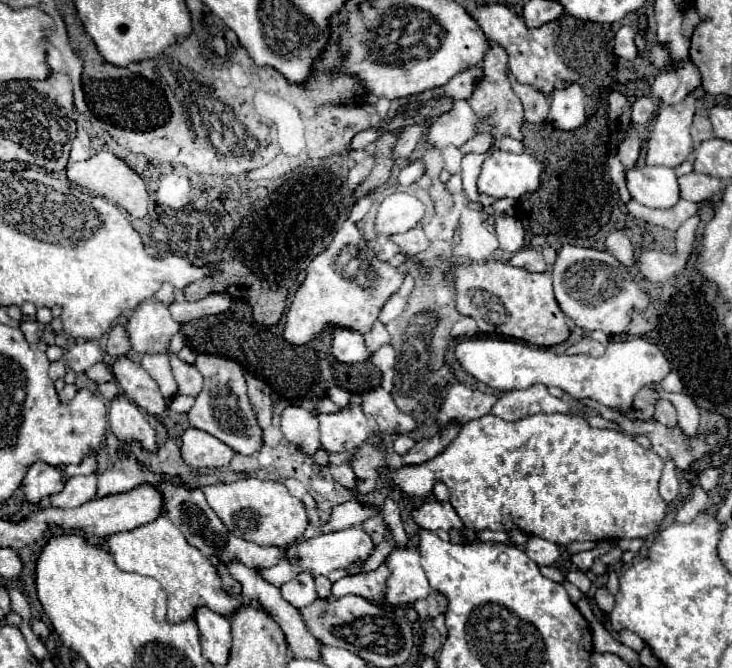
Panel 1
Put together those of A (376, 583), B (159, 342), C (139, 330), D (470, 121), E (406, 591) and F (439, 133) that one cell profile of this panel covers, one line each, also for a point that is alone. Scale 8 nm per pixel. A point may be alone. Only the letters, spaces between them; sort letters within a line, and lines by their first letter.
A
B C
D F
E

